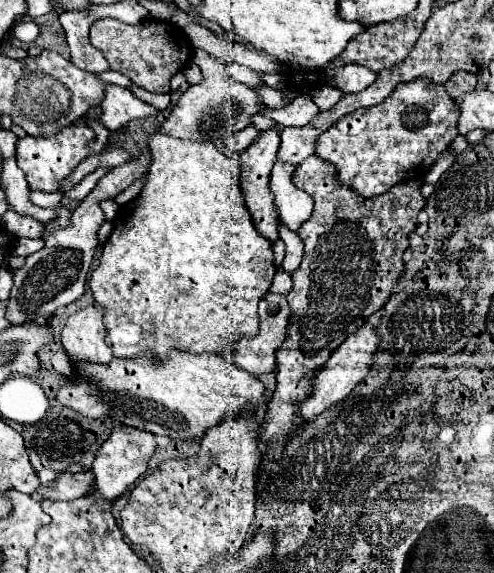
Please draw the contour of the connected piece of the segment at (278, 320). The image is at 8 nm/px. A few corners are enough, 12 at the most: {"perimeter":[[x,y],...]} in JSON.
{"perimeter":[[269,293],[259,303],[259,335],[239,341],[233,361],[255,377],[275,371],[291,307]]}

